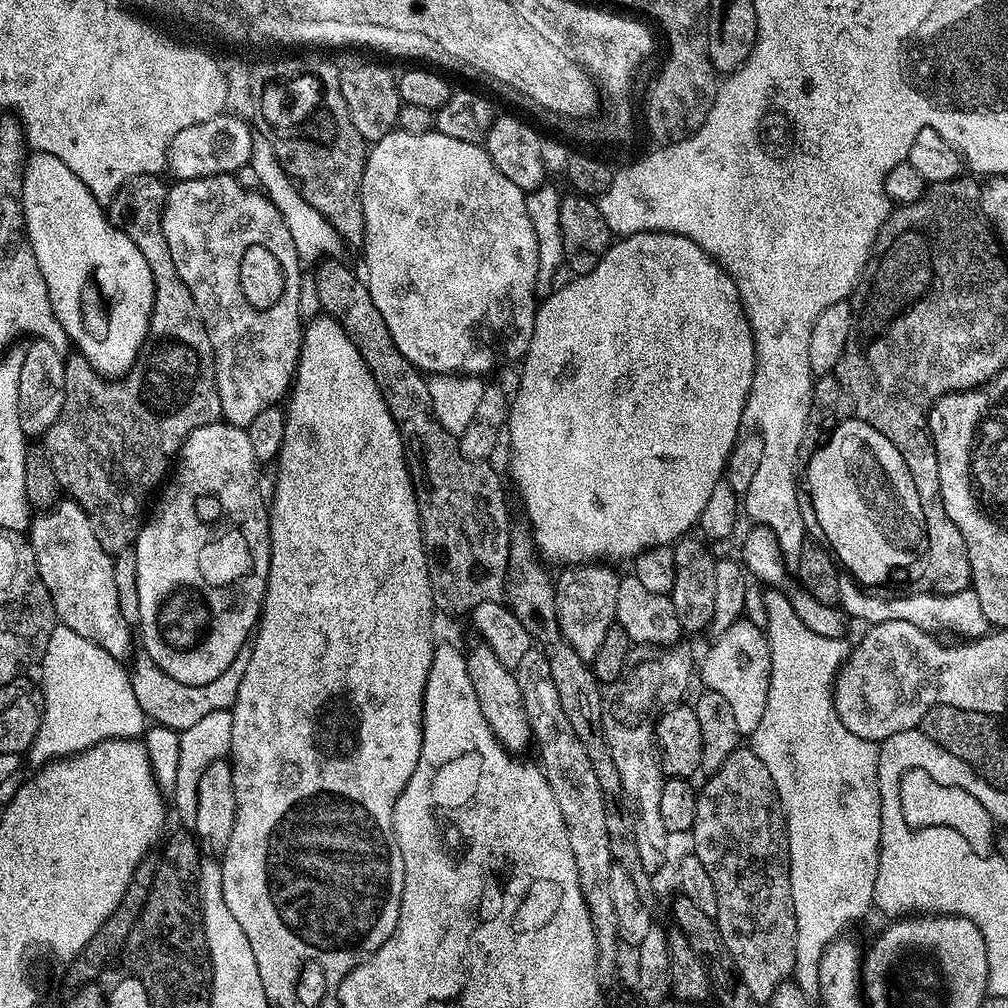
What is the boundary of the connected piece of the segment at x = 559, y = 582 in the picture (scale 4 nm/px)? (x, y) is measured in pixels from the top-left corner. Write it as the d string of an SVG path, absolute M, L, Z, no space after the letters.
M604 562L574 564L563 569L561 576L555 577L556 621L562 628L562 638L578 650L578 658L591 662L602 646L606 634L616 624L618 606L618 586L622 579L615 567Z

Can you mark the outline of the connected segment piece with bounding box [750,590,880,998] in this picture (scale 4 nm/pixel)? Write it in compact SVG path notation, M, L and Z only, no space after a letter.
M768 590L764 596L764 620L762 619L762 627L768 638L768 645L770 646L770 682L768 683L768 693L766 694L766 710L762 710L762 722L758 722L758 726L752 731L750 737L750 746L758 754L758 758L762 758L762 763L765 764L766 770L770 770L770 778L774 778L774 786L776 793L780 799L780 805L784 807L784 821L788 827L788 857L790 858L790 894L794 898L794 918L796 919L796 965L792 971L794 982L803 990L805 996L812 998L819 993L820 983L818 982L818 970L822 962L822 954L830 947L836 940L841 939L845 935L844 932L851 926L855 920L860 920L867 914L868 908L873 907L872 895L874 894L874 882L878 874L878 858L880 857L880 791L878 790L878 758L880 757L880 744L875 740L867 740L866 738L858 738L858 734L850 734L850 730L846 730L846 726L842 726L842 718L838 718L838 710L834 706L834 698L832 691L836 685L836 675L838 670L844 664L844 658L848 655L850 648L844 640L838 638L822 638L822 634L814 634L814 630L806 630L806 622L802 622L802 618L798 618L798 614L794 614L794 606L791 599L787 595L783 596L780 590Z

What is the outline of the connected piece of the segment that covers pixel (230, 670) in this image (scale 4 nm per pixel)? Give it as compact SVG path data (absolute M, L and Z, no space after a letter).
M247 644L241 648L230 666L222 674L218 674L213 681L201 686L186 686L162 671L143 650L137 651L131 659L129 673L131 684L134 686L134 696L138 700L139 706L142 707L145 717L159 727L176 731L191 728L210 712L232 708L237 700L238 688L243 675L246 674L246 665L250 662L252 654L253 648Z

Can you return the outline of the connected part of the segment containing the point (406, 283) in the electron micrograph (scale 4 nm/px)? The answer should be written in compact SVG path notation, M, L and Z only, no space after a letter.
M399 130L388 132L368 148L360 201L364 215L363 275L370 290L370 298L374 298L374 306L378 306L378 314L382 314L382 322L386 322L386 330L390 330L390 338L394 338L394 346L398 346L402 358L406 358L424 374L459 374L484 378L487 372L494 371L499 364L507 360L519 361L523 357L530 346L538 307L538 238L534 238L534 222L530 222L530 214L526 214L525 192L514 186L514 182L510 182L510 178L506 178L498 166L494 166L483 146L462 142L458 138L446 138L446 134L435 130L422 134Z

